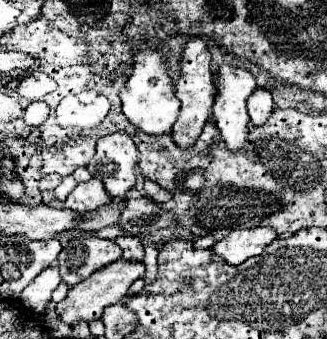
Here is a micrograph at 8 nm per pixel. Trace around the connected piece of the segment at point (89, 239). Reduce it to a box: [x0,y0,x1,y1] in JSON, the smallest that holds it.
[58,233,122,287]

